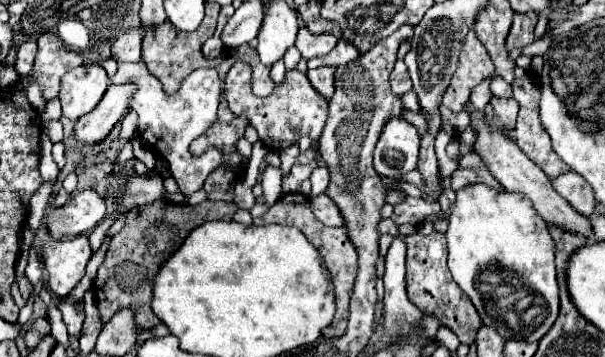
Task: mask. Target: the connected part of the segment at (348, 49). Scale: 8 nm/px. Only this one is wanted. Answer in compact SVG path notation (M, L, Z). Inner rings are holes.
M339 40L337 46L325 58L317 58L317 60L313 58L313 60L307 62L307 67L310 70L319 68L319 66L343 66L351 60L357 60L359 56L361 56L361 52L353 44L349 44L345 40Z

